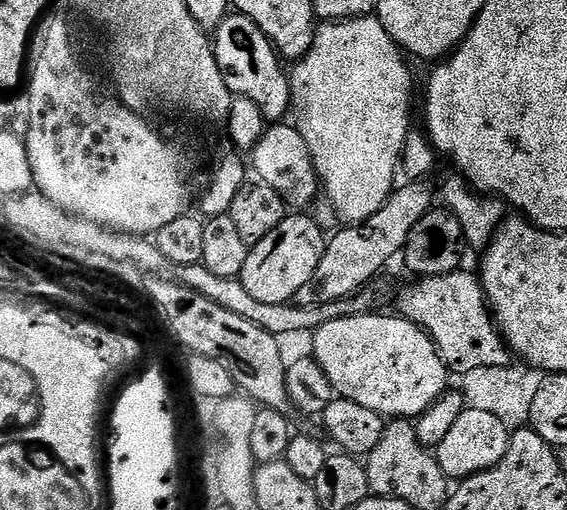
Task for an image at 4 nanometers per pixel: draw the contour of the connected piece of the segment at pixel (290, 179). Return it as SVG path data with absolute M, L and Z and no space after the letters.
M279 121L264 130L254 151L250 152L249 163L251 159L259 174L256 175L258 182L269 185L269 189L277 189L288 208L307 209L320 198L321 184L315 172L315 162L309 153L309 145L305 145L305 137L301 137L298 126L288 123Z

